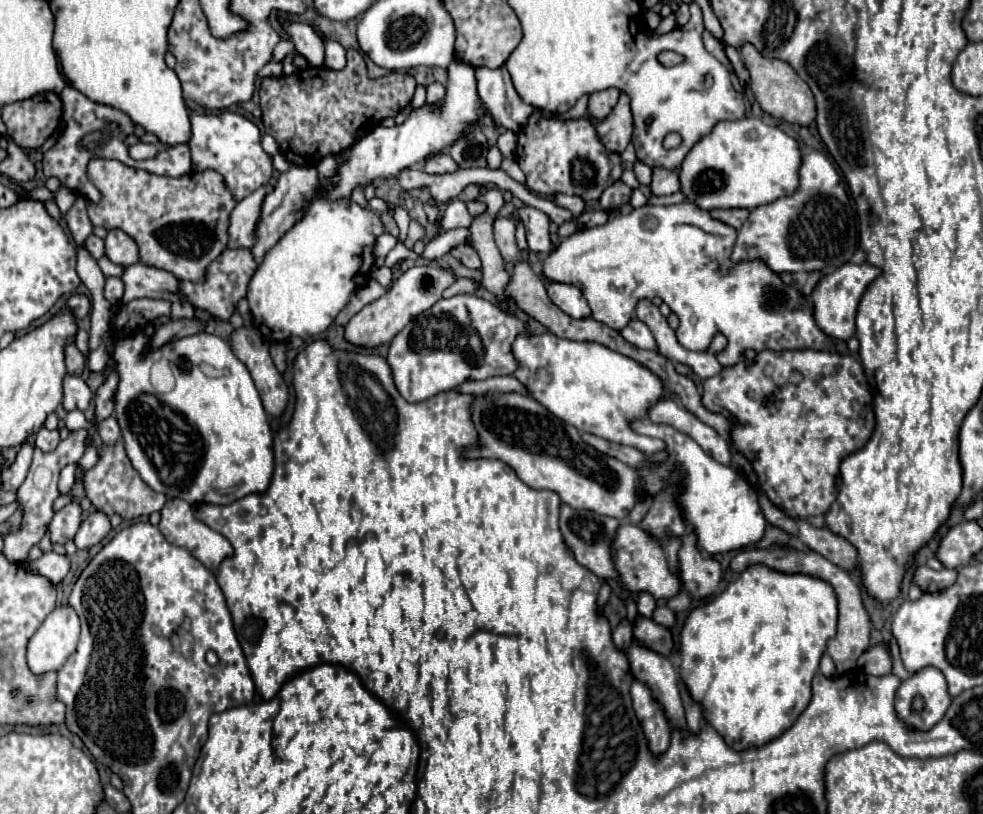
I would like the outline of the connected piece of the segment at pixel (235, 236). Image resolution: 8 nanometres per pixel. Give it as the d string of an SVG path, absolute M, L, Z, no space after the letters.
M268 186L258 188L250 196L246 196L242 202L236 204L236 208L230 214L230 226L228 226L228 248L250 248L256 242L254 226L260 216L260 206L264 196L270 192Z

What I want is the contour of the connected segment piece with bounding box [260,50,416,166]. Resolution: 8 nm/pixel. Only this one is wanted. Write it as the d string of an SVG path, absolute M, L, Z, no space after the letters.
M348 50L348 64L344 70L336 72L330 68L314 70L312 66L280 78L264 78L260 84L260 108L264 132L274 136L282 156L296 166L316 166L328 154L340 154L350 148L354 142L362 140L372 128L376 128L384 118L396 116L404 106L410 104L414 96L414 78L410 74L388 74L376 80L368 78L366 62L356 50Z

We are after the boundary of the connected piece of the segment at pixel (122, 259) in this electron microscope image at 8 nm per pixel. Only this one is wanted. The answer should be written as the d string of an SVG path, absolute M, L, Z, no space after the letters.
M118 228L108 230L104 244L106 244L106 256L112 264L130 266L130 264L138 262L138 248L136 248L134 240L128 234L124 234L122 230L118 230Z

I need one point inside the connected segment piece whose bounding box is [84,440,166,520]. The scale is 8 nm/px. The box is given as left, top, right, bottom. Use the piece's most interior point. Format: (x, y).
(114, 487)

